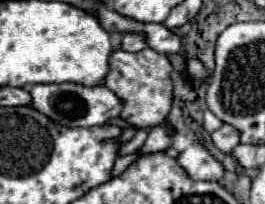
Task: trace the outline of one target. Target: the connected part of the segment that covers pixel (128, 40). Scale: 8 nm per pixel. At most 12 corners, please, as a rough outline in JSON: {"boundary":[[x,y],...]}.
{"boundary":[[123,33],[119,45],[135,51],[147,47],[143,35]]}

